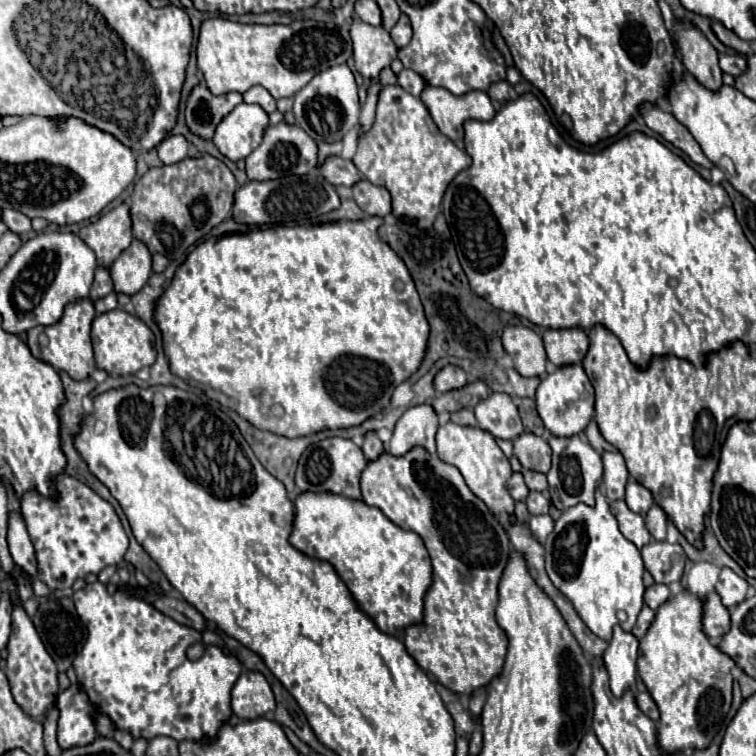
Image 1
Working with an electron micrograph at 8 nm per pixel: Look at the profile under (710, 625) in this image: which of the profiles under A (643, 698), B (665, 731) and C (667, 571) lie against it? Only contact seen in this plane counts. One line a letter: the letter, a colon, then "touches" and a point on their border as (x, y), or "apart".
A: apart
B: touches (702, 618)
C: apart

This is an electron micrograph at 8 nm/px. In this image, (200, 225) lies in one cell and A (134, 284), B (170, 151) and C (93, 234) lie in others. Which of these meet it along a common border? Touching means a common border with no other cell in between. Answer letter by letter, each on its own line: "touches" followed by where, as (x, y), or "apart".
A: touches (145, 244)
B: touches (177, 161)
C: touches (130, 217)

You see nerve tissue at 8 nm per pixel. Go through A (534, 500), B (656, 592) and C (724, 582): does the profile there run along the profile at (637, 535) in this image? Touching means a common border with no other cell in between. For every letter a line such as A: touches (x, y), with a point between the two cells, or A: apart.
A: apart
B: apart
C: apart

